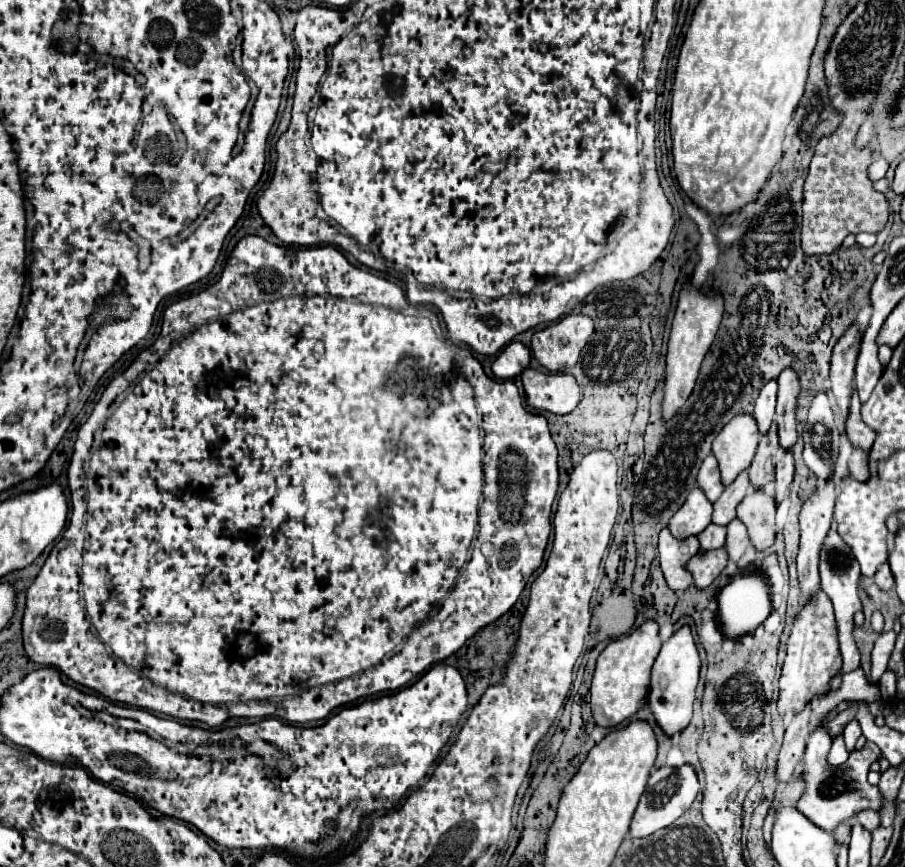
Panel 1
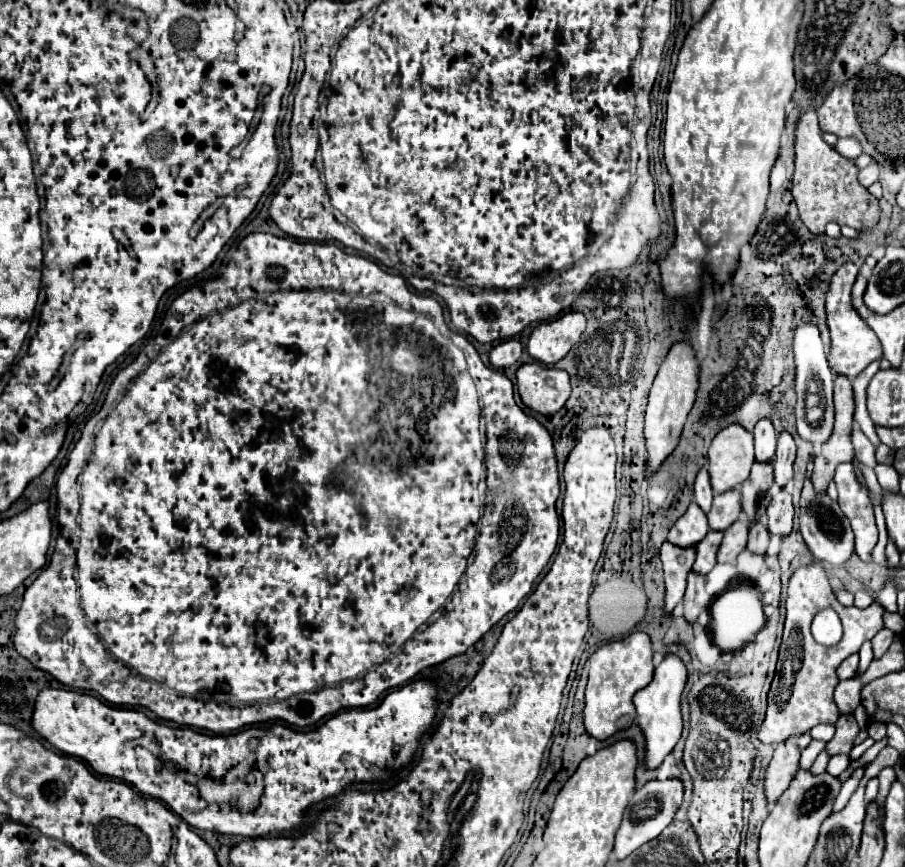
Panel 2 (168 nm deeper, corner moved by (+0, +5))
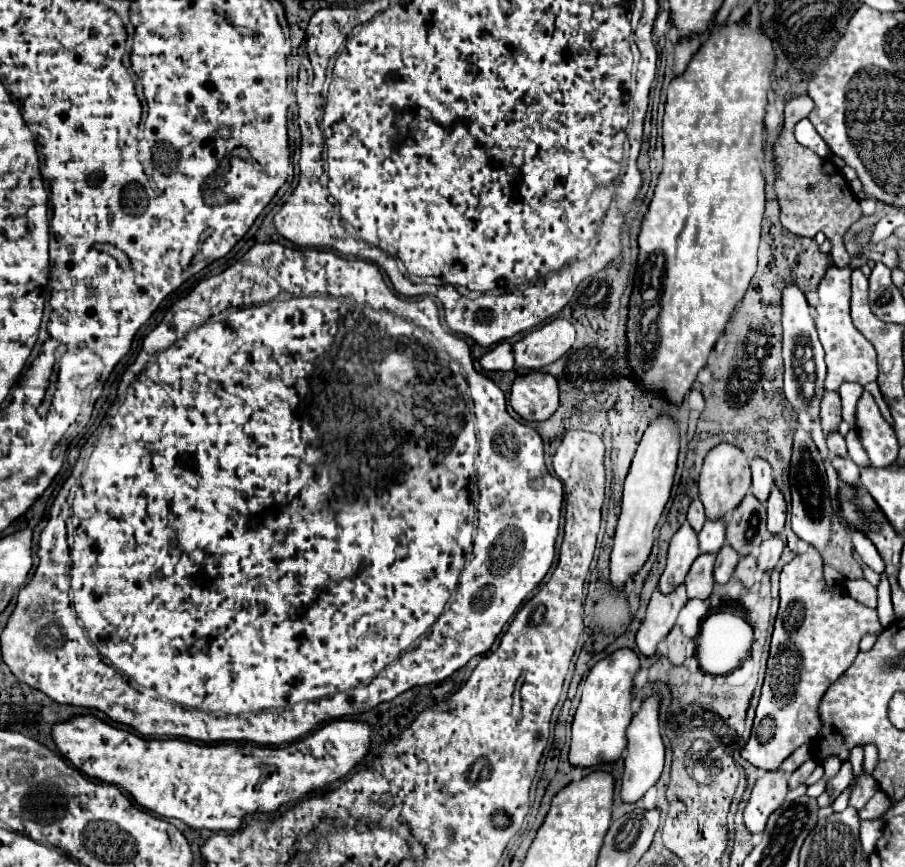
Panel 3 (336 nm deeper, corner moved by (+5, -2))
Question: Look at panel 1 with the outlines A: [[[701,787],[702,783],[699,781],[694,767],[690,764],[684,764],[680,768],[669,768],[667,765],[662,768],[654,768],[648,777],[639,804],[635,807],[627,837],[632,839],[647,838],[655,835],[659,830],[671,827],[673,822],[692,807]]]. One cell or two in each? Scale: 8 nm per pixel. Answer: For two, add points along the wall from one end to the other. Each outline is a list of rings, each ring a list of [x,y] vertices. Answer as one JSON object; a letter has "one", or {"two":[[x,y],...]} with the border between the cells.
{"A":"one"}

